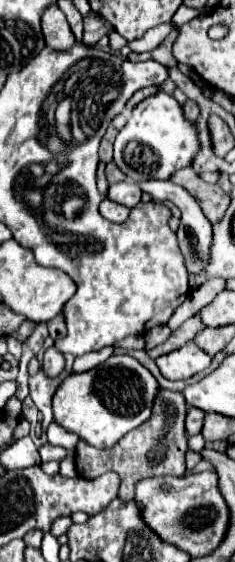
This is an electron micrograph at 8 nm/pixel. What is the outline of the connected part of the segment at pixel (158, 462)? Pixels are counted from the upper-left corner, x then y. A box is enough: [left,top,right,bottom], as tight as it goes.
[76,389,188,501]

